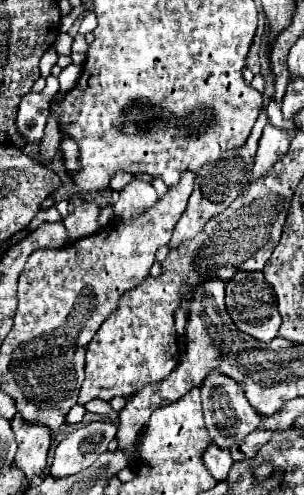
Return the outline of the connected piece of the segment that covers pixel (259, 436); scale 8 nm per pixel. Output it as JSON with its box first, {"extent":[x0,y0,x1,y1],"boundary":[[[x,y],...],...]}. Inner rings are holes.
{"extent":[245,430,273,452],"boundary":[[[255,430],[255,432],[251,432],[247,438],[245,438],[245,448],[249,450],[249,452],[257,452],[265,442],[269,442],[271,440],[271,436],[273,436],[273,432],[267,432],[267,430]]]}

